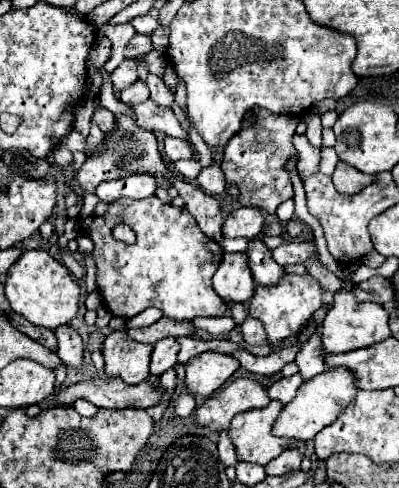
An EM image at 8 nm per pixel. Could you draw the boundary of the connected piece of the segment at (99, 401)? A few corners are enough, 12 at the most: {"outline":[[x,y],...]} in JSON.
{"outline":[[92,378],[54,394],[54,406],[84,398],[98,408],[148,408],[162,386]]}

